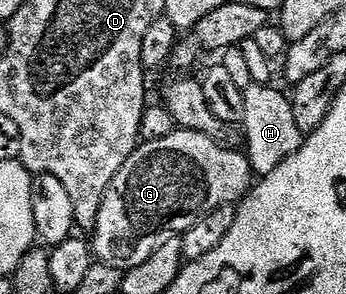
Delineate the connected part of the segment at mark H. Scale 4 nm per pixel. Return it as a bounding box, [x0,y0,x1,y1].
[241,83,304,177]

